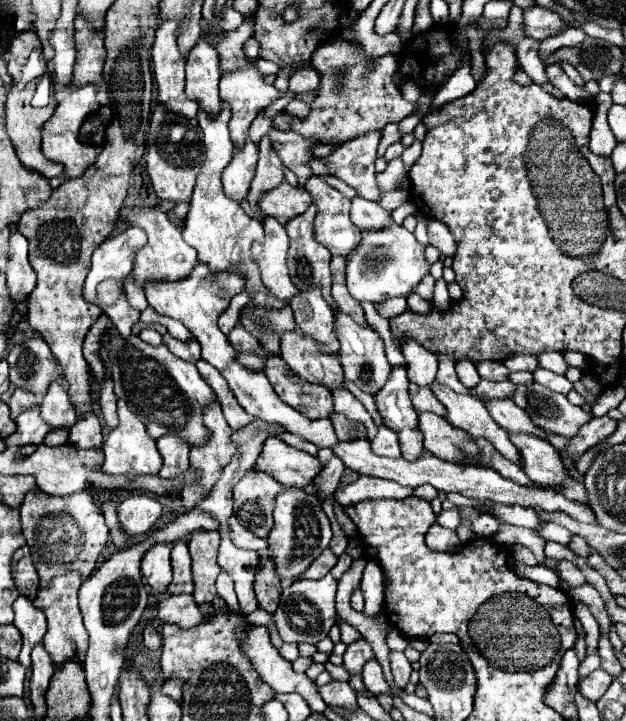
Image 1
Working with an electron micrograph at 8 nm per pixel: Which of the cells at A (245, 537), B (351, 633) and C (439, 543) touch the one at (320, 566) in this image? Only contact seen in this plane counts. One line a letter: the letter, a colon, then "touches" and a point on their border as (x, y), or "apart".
A: apart
B: apart
C: apart

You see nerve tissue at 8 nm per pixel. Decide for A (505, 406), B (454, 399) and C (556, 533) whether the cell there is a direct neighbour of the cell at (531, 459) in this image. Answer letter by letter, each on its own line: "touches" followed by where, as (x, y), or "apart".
A: touches (535, 435)
B: touches (515, 446)
C: apart

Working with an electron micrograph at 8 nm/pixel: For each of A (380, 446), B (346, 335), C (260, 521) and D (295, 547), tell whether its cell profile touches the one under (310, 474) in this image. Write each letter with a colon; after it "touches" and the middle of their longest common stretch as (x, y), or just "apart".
A: apart
B: apart
C: touches (270, 475)
D: touches (298, 487)

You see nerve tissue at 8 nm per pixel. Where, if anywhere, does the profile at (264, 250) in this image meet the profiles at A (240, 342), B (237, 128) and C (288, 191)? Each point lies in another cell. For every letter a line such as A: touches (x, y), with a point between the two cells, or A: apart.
A: apart
B: apart
C: touches (275, 219)

